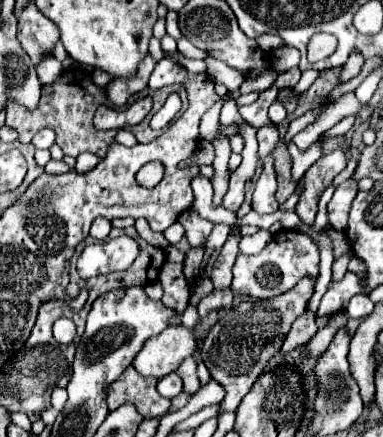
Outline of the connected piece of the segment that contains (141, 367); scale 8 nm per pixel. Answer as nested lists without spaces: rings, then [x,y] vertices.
[[[215,311],[207,315],[207,319],[199,319],[199,327],[195,327],[193,333],[189,333],[183,325],[167,327],[161,335],[147,339],[143,349],[133,359],[133,367],[139,375],[155,379],[161,379],[163,375],[177,371],[181,361],[197,349],[195,335],[205,335],[221,315],[221,311]]]

